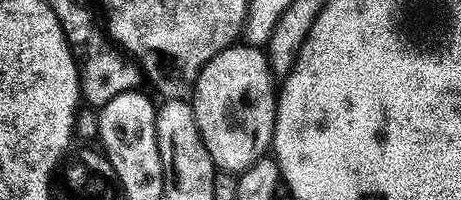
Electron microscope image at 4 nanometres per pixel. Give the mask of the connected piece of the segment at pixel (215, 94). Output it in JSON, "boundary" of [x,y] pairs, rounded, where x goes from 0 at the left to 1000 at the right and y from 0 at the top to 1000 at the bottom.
{"boundary":[[[503,225],[471,285],[462,285],[436,345],[423,445],[410,480],[419,565],[427,585],[427,645],[453,785],[477,855],[523,860],[540,845],[549,805],[573,790],[590,750],[597,690],[597,520],[601,510],[601,395],[588,370],[588,325],[570,235]]]}

